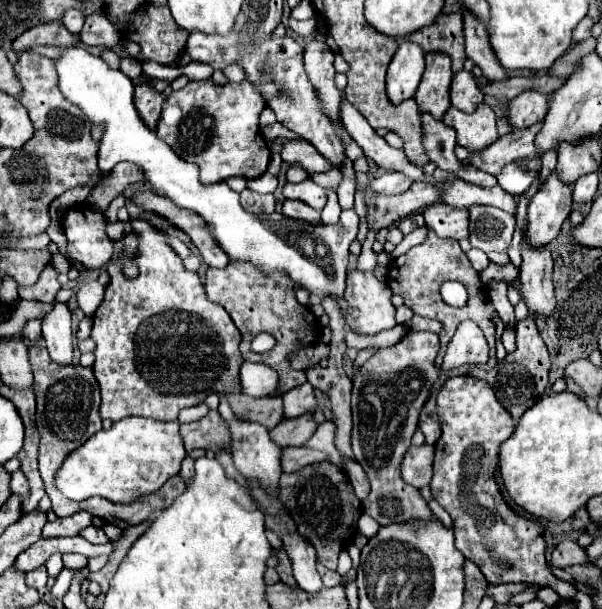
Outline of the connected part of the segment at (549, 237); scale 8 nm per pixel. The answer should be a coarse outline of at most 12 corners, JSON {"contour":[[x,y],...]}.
{"contour":[[554,170],[528,204],[528,244],[558,236],[572,188]]}

